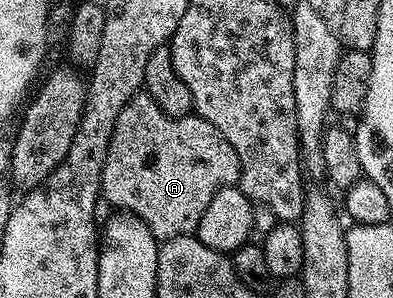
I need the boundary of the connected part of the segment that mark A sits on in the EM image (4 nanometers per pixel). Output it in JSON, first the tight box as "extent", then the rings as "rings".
{"extent":[99,92,238,240],"rings":[[[136,92],[125,108],[121,108],[121,116],[117,116],[99,189],[104,203],[116,206],[116,211],[135,215],[147,225],[155,239],[166,240],[186,234],[194,235],[201,224],[201,216],[205,216],[205,208],[209,208],[209,200],[213,200],[221,188],[234,186],[238,180],[237,152],[233,152],[213,124],[194,113],[186,114],[183,118],[169,116],[157,104],[157,100],[145,92]]]}

